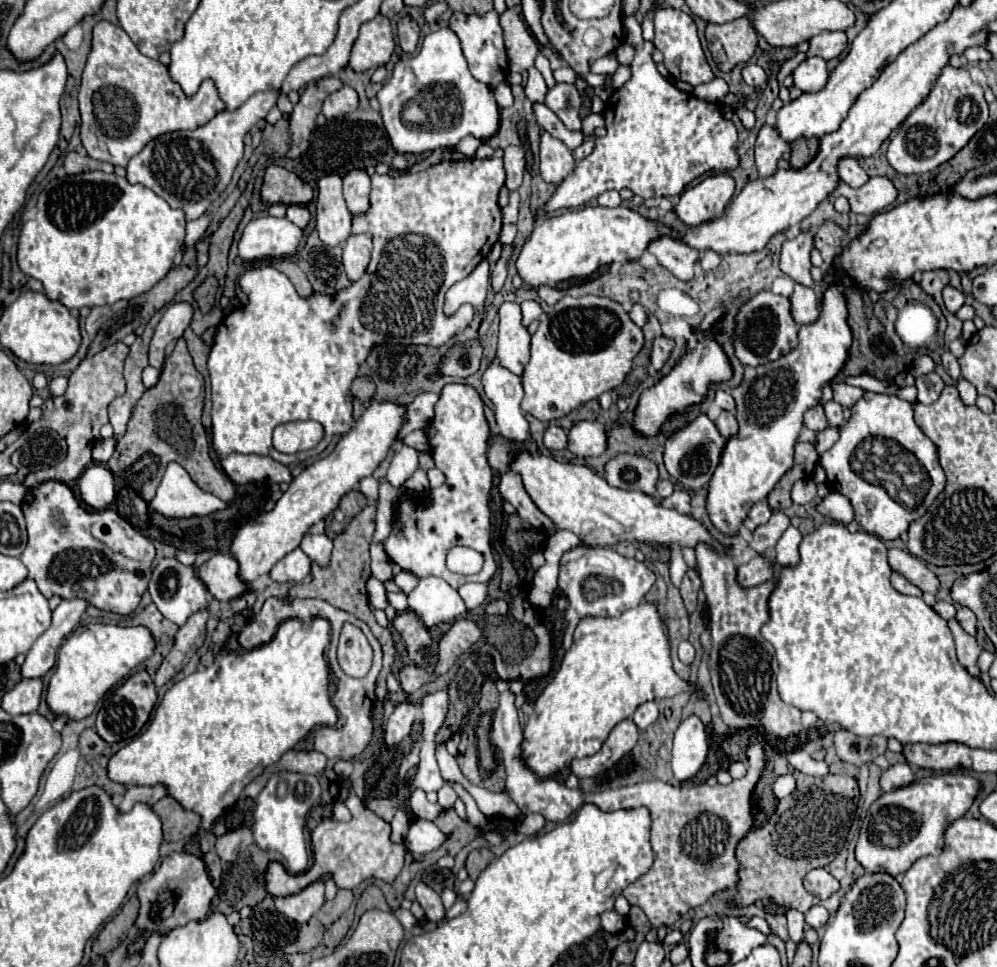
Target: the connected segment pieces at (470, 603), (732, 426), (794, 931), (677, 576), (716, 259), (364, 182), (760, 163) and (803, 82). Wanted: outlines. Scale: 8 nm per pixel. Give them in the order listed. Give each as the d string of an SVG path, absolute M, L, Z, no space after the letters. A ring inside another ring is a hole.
M465 583L459 587L459 595L465 601L467 609L477 609L487 599L487 585L485 583Z
M721 411L721 413L719 413L719 417L715 419L715 427L719 429L719 433L721 433L725 439L737 435L737 431L739 431L737 419L735 419L729 411Z
M787 911L787 919L789 919L789 935L791 939L797 943L803 939L803 925L805 925L805 917L801 911Z
M671 551L671 581L675 587L679 587L683 575L687 571L687 563L679 551Z
M707 249L707 251L701 253L699 265L701 265L703 271L711 271L711 269L715 269L719 263L721 263L721 255L717 255L715 251L709 251L709 249Z
M351 169L343 175L343 197L351 213L365 213L369 207L371 179L365 169Z
M763 125L755 141L755 163L761 177L773 175L781 155L789 151L789 145L779 137L779 131L771 125Z
M807 57L795 71L795 87L799 87L805 93L815 93L821 91L827 83L827 63L821 57Z

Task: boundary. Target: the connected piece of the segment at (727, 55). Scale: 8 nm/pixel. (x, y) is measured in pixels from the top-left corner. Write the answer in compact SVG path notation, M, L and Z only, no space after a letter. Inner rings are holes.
M747 17L723 25L707 23L705 37L721 71L731 71L737 63L747 63L757 47L757 33Z

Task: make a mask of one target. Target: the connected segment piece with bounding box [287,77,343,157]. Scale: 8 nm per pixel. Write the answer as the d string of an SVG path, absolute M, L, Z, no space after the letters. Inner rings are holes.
M325 77L309 83L307 89L301 93L301 99L293 107L293 113L289 117L289 135L291 135L291 149L287 153L289 157L299 157L309 147L309 135L315 127L315 119L321 111L321 103L341 85L343 83L339 79Z

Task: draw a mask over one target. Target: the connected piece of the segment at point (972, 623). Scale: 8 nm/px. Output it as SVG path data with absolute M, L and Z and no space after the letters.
M957 607L957 615L955 615L955 619L959 621L959 625L963 627L963 631L965 631L965 633L975 635L977 617L973 615L973 611L971 611L971 609L967 609L967 607Z

